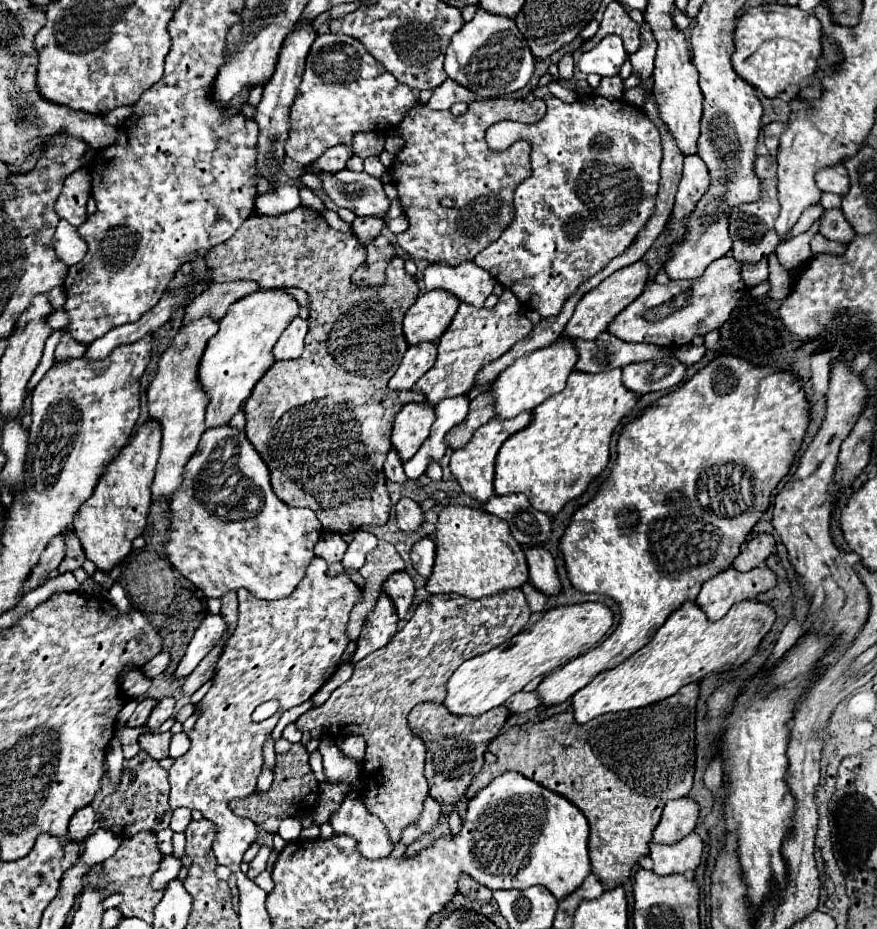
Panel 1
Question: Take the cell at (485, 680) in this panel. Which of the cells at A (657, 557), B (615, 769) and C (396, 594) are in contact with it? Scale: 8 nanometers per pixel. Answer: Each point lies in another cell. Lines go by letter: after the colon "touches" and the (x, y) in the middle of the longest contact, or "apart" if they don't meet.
A: touches (575, 657)
B: apart
C: apart

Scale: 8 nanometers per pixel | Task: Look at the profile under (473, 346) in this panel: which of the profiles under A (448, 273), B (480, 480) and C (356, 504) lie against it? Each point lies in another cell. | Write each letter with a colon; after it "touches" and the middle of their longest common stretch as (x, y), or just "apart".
A: touches (471, 304)
B: apart
C: touches (422, 393)

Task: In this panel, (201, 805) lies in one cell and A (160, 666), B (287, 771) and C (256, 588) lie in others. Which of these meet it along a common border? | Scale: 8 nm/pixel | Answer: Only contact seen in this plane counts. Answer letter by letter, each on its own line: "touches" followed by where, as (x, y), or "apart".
A: apart
B: touches (239, 815)
C: touches (278, 598)

